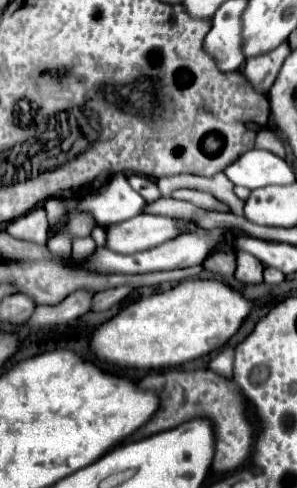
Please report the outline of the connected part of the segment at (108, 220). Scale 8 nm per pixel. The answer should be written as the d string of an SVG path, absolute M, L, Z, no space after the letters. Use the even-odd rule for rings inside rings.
M117 173L111 177L110 183L104 187L84 195L80 199L80 209L90 211L96 219L96 227L92 231L92 237L98 247L104 245L106 227L116 221L126 221L134 215L140 215L144 211L146 201L136 193L123 173Z

